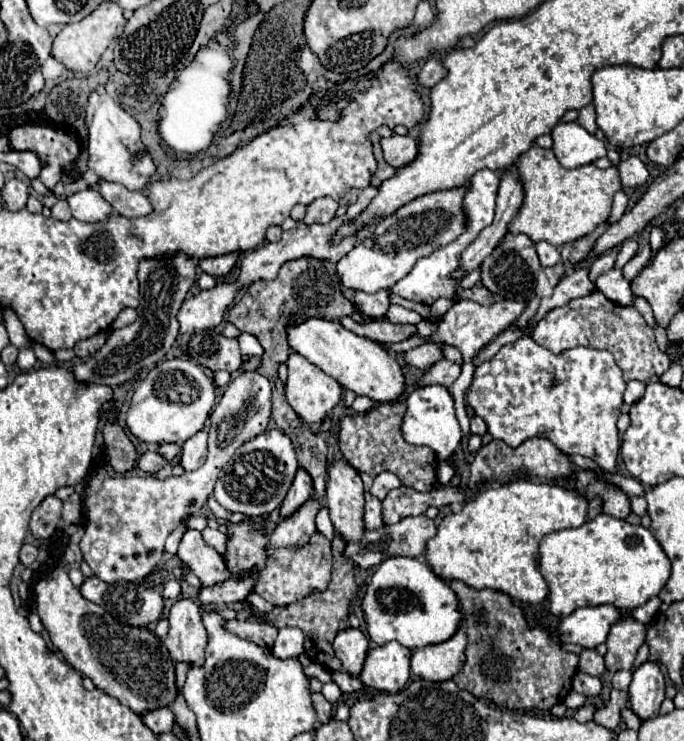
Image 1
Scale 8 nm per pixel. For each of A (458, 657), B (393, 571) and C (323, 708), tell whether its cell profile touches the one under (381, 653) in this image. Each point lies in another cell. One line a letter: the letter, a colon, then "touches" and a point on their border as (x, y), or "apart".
A: touches (410, 664)
B: touches (394, 640)
C: apart

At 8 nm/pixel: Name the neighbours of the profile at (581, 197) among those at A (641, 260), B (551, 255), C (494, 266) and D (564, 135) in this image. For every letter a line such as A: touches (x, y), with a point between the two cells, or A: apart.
A: apart
B: touches (548, 242)
C: touches (523, 233)
D: touches (566, 167)

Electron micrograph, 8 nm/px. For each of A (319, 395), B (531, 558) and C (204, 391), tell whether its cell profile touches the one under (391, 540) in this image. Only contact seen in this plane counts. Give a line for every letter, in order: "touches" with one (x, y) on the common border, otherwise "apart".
A: apart
B: touches (430, 539)
C: apart

